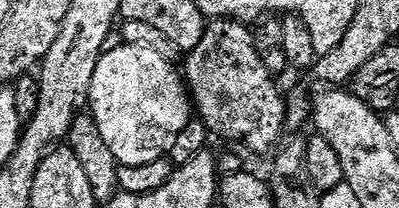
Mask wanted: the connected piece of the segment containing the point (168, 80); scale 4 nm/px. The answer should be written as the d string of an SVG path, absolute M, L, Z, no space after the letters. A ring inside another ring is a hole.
M129 45L117 46L111 46L103 51L96 65L88 111L94 116L104 142L108 145L108 149L112 149L119 165L148 165L148 161L169 156L172 145L176 145L176 137L180 129L184 129L184 125L188 125L192 117L192 100L179 68L177 71L171 60L160 57L156 49Z

